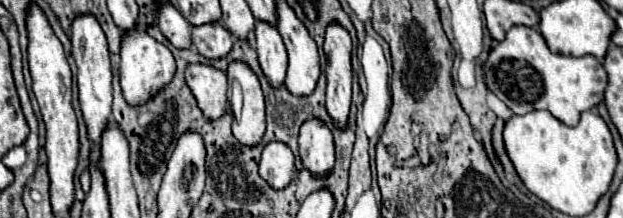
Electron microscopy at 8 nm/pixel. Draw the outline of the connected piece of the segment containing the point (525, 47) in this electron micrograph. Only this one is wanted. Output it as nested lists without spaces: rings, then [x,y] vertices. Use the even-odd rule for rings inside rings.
[[[512,26],[484,62],[484,80],[514,114],[548,110],[568,126],[576,126],[580,112],[594,108],[606,88],[606,72],[594,56],[560,56],[548,50],[542,34],[530,26]]]

